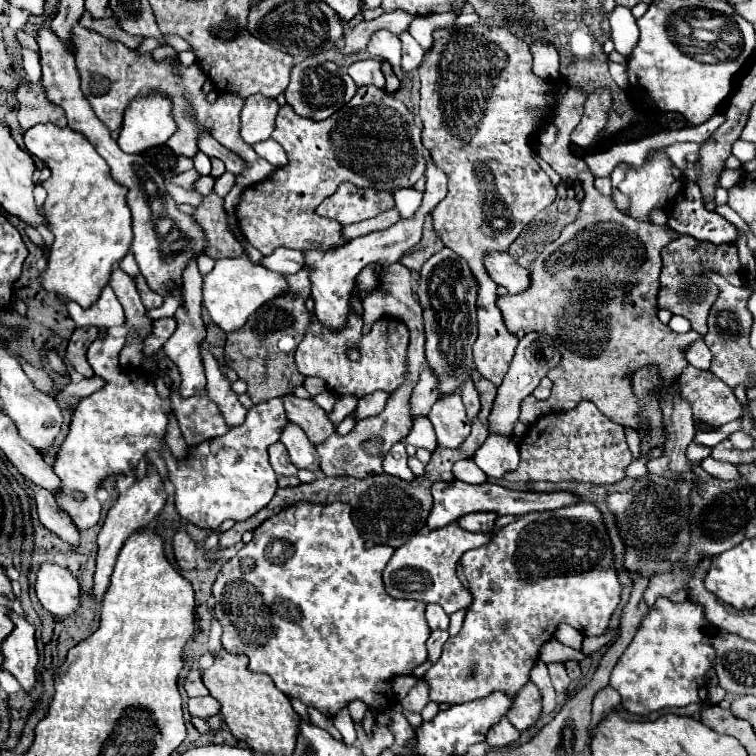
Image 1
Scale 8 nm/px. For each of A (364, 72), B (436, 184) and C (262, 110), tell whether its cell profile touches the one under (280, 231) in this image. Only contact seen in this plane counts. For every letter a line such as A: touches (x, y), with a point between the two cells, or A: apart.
A: touches (370, 85)
B: touches (324, 249)
C: touches (274, 122)

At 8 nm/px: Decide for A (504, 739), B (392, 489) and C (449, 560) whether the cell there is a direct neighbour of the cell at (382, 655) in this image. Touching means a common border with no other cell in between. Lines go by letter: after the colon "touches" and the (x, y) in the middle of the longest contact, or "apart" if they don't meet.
A: apart
B: touches (320, 502)
C: touches (388, 592)

